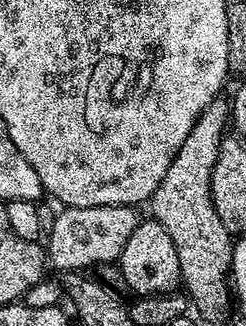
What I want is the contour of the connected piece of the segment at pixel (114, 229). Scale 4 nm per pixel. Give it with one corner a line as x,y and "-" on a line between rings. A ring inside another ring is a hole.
134,206
118,207
63,207
53,221
51,230
45,235
47,261
52,268
62,273
79,273
88,267
94,269
101,263
115,263
121,249
125,249
125,241
137,229
141,221

